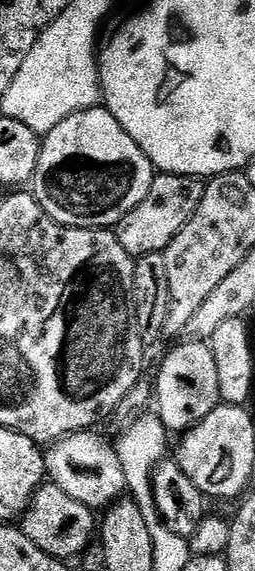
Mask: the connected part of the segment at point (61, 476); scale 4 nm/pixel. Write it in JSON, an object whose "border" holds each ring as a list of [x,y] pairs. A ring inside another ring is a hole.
{"border":[[[93,430],[72,432],[56,441],[45,452],[45,471],[52,484],[59,486],[63,494],[75,498],[75,502],[83,502],[83,506],[94,510],[105,510],[110,504],[122,499],[127,489],[116,447],[95,433]]]}

